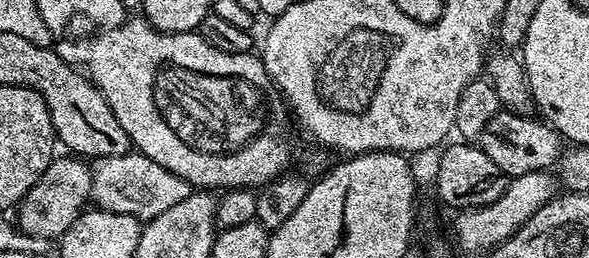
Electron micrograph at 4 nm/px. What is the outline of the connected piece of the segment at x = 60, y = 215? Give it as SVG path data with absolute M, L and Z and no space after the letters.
M77 157L68 158L54 158L49 168L39 177L37 184L21 199L16 214L18 213L17 219L21 222L18 223L20 230L26 235L43 237L50 241L60 240L64 232L71 229L86 210L93 189L93 172L88 162Z

